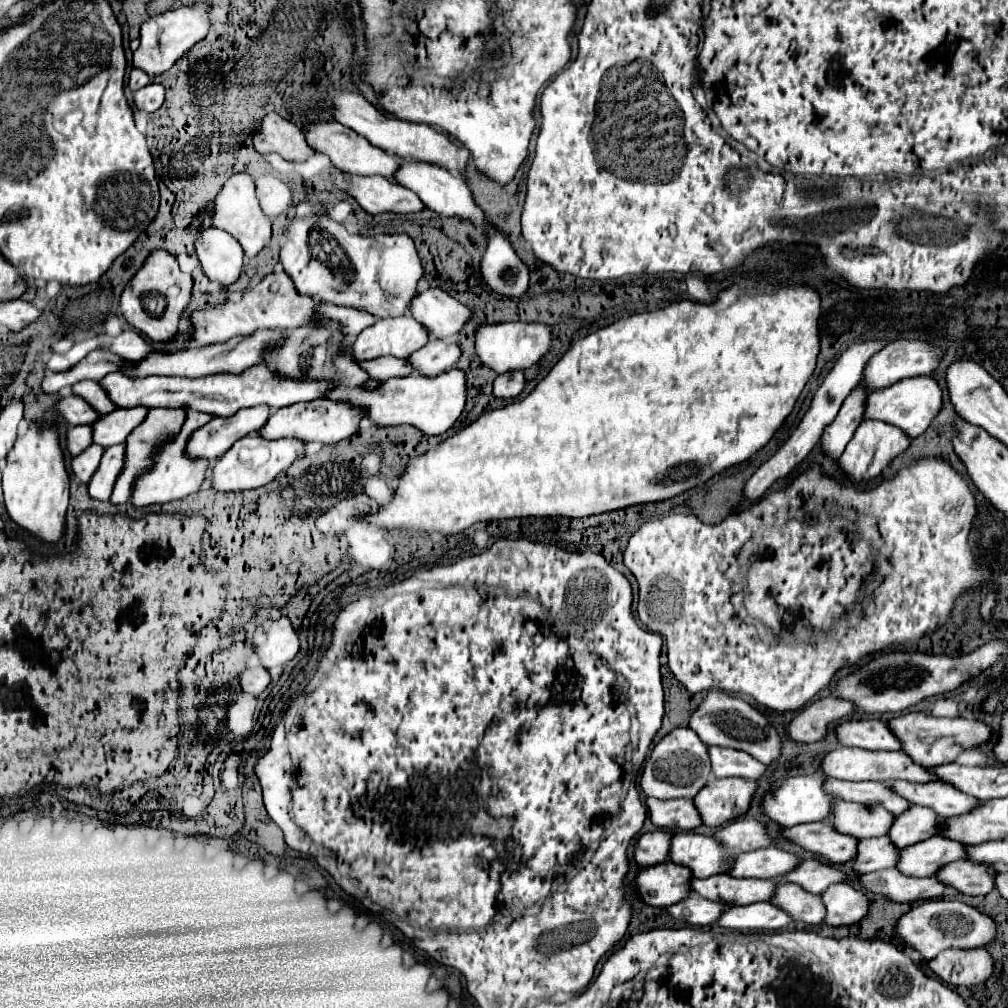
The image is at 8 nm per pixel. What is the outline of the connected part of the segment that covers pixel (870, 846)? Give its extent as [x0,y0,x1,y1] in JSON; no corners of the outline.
[849,837,901,873]

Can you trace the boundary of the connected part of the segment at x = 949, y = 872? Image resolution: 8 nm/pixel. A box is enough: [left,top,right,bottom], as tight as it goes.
[937,863,995,895]

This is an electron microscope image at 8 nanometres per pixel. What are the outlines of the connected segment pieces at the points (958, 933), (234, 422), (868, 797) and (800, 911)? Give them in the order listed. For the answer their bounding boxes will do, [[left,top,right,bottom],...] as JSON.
[[895,899,997,959],[187,405,271,459],[825,779,911,815],[771,883,825,925]]

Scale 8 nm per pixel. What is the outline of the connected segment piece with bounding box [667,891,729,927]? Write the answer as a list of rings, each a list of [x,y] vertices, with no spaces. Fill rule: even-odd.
[[[691,891],[689,899],[685,899],[685,903],[677,903],[673,907],[667,907],[667,911],[679,919],[685,921],[689,925],[695,927],[707,927],[719,921],[719,917],[729,909],[727,903],[715,903],[709,899],[699,897],[697,893]]]

